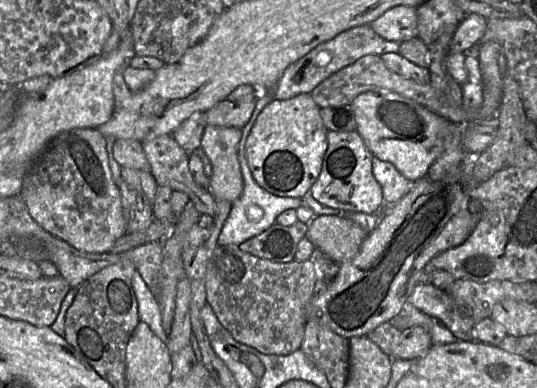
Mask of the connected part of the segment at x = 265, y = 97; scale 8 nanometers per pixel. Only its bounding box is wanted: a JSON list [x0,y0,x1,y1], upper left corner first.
[217,90,304,246]

